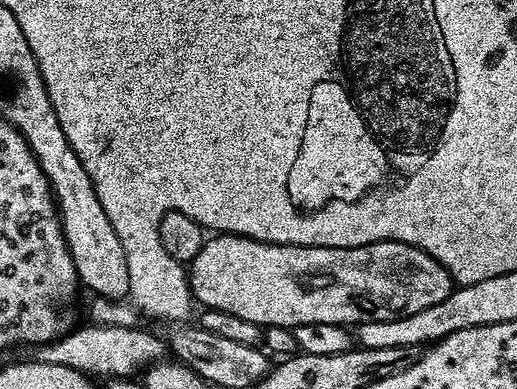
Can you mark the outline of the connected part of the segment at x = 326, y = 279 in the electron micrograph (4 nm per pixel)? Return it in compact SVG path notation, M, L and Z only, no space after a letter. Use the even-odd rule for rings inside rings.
M217 233L209 237L187 267L192 297L201 307L242 316L261 328L338 324L355 328L370 320L394 320L430 304L446 300L454 288L448 270L424 250L405 242L371 242L365 246L295 246L247 238L241 234Z

